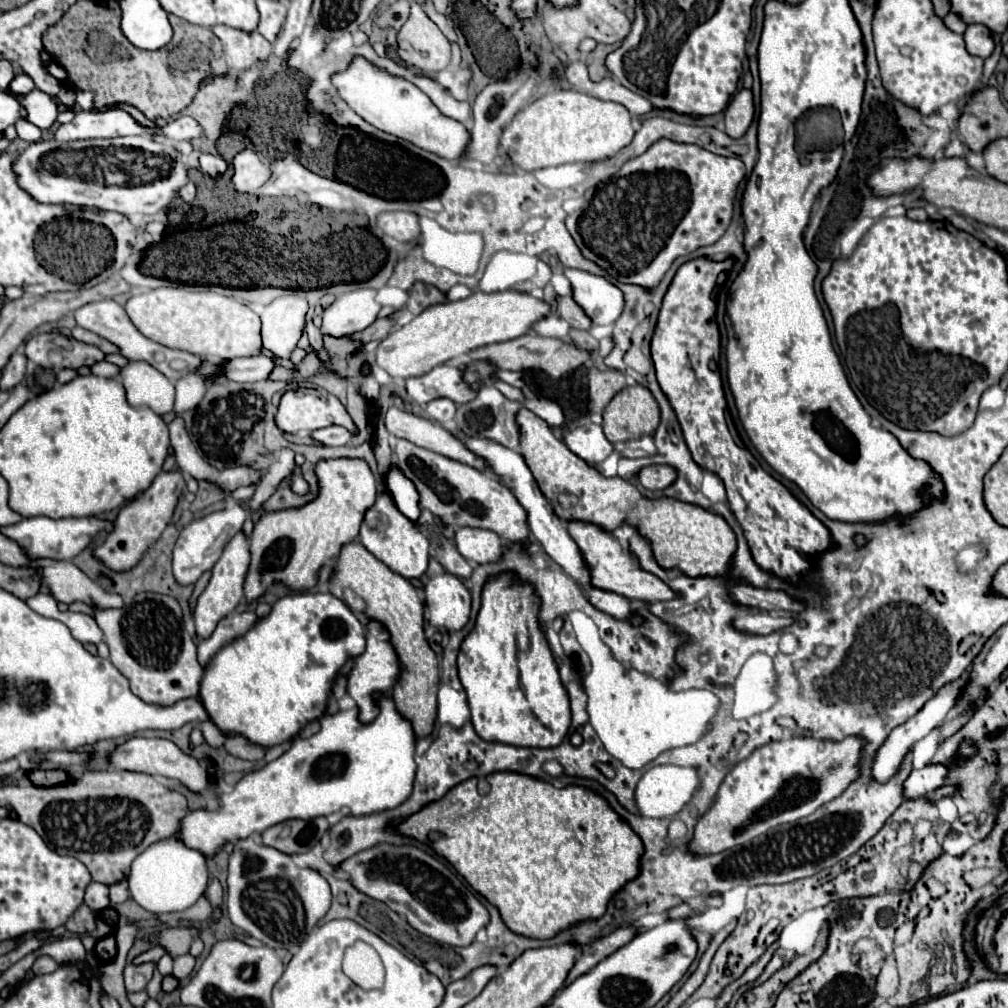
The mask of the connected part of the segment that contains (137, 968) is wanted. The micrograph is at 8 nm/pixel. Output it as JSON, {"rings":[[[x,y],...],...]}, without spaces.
{"rings":[[[155,963],[127,965],[127,971],[125,971],[125,989],[127,989],[127,993],[143,991],[147,981],[151,979],[153,971],[155,971]]]}

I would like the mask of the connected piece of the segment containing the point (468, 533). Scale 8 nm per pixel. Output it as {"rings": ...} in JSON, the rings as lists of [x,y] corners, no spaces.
{"rings":[[[461,527],[455,531],[457,551],[471,563],[491,563],[501,557],[501,539],[489,529]]]}

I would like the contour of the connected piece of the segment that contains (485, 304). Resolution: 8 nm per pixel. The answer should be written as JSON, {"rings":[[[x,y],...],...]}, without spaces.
{"rings":[[[477,291],[461,301],[433,305],[431,309],[425,309],[421,315],[417,315],[411,323],[391,329],[391,333],[383,341],[379,341],[379,347],[375,351],[375,365],[385,369],[391,377],[419,377],[449,359],[471,353],[471,349],[517,339],[547,313],[549,305],[527,293]]]}

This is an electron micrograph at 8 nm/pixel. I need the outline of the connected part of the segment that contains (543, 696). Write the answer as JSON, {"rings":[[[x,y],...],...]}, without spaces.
{"rings":[[[499,573],[499,577],[491,577],[483,585],[481,609],[475,627],[461,643],[457,669],[471,707],[471,723],[481,739],[517,747],[557,747],[567,735],[571,725],[569,697],[539,625],[539,597],[531,593],[531,585],[515,585],[511,573]]]}

